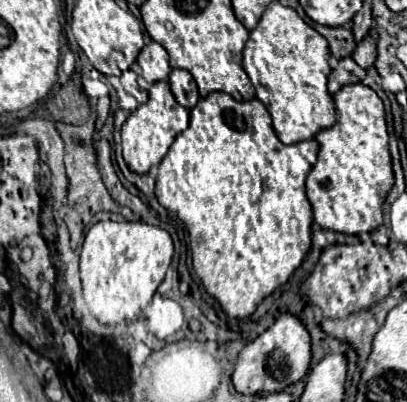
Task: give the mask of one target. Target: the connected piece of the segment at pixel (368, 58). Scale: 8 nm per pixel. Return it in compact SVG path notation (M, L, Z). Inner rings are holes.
M370 29L368 35L364 37L364 41L352 53L354 61L358 61L360 67L374 65L374 61L376 61L376 41L378 41L378 33L376 33L376 29Z

